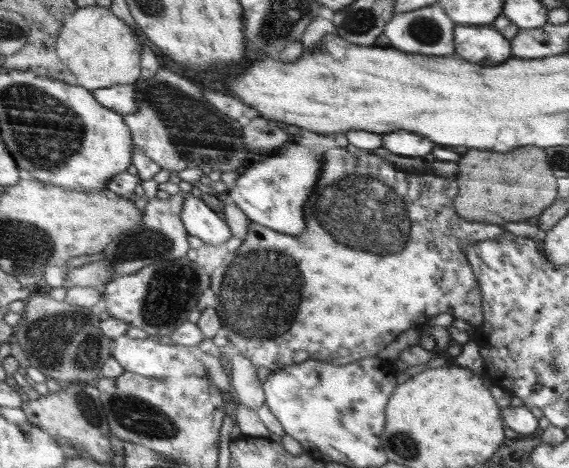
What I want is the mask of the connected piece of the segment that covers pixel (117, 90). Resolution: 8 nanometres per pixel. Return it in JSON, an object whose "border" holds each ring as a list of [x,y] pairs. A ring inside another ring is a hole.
{"border":[[[122,84],[92,91],[100,105],[115,110],[116,113],[130,115],[138,111],[136,104],[136,84]]]}

